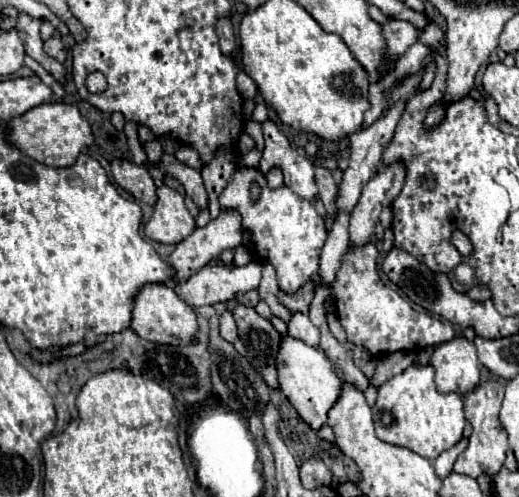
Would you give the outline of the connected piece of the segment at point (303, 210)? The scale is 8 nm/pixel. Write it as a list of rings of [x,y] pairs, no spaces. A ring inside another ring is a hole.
[[[236,164],[232,180],[220,194],[220,208],[222,210],[234,210],[242,218],[242,228],[250,230],[252,240],[248,246],[248,252],[252,258],[260,264],[268,262],[274,266],[278,276],[278,286],[286,294],[296,294],[300,288],[304,288],[310,278],[318,272],[318,258],[320,250],[326,240],[326,226],[324,218],[314,210],[314,204],[306,198],[296,196],[288,186],[280,186],[272,190],[266,184],[266,178],[256,168],[246,168]],[[258,182],[262,188],[260,200],[250,200],[250,184]]]

